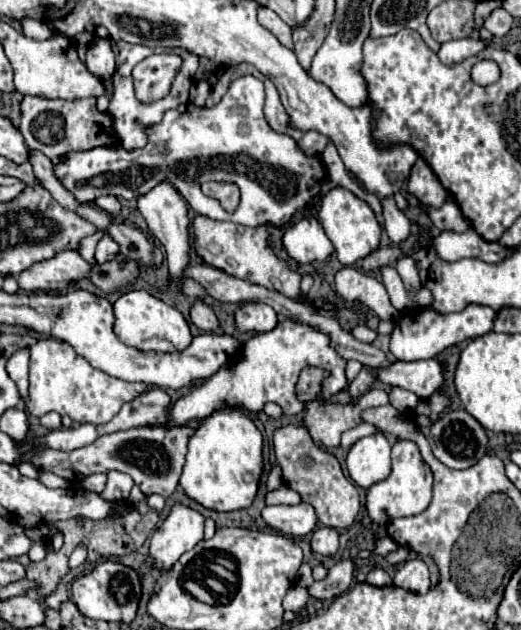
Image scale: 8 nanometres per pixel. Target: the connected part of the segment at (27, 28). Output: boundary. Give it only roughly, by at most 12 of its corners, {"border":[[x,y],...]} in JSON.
{"border":[[23,19],[23,33],[31,39],[59,35],[43,21]]}

